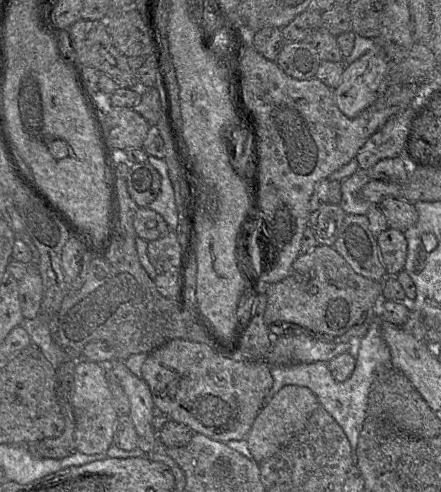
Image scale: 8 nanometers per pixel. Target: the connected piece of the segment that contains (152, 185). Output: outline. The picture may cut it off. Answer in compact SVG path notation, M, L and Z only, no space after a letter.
M146 161L131 164L127 174L127 190L140 208L148 206L157 198L161 188L161 177Z

